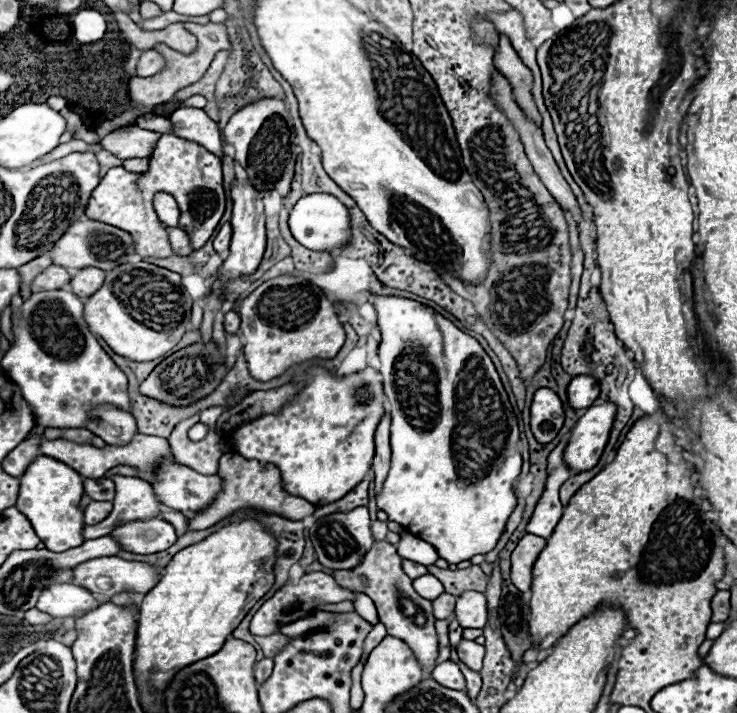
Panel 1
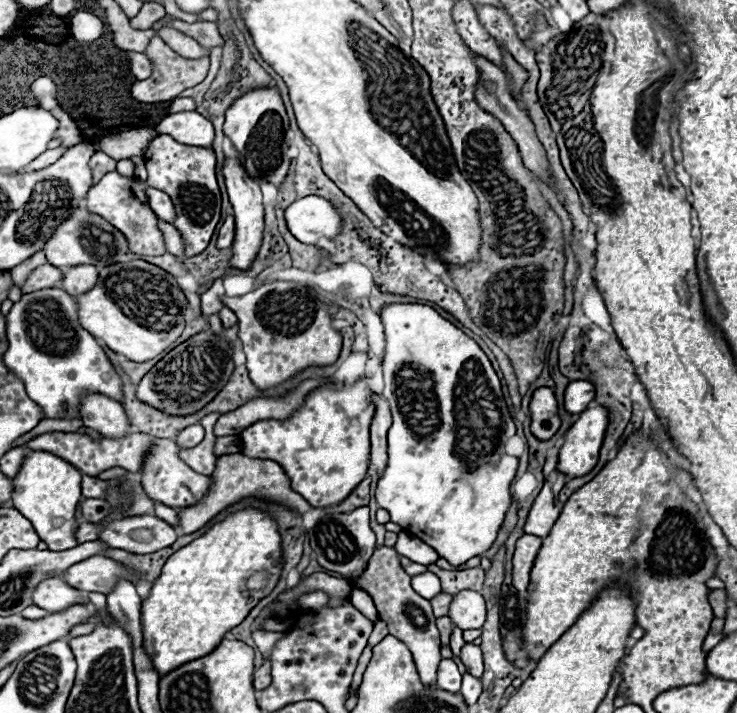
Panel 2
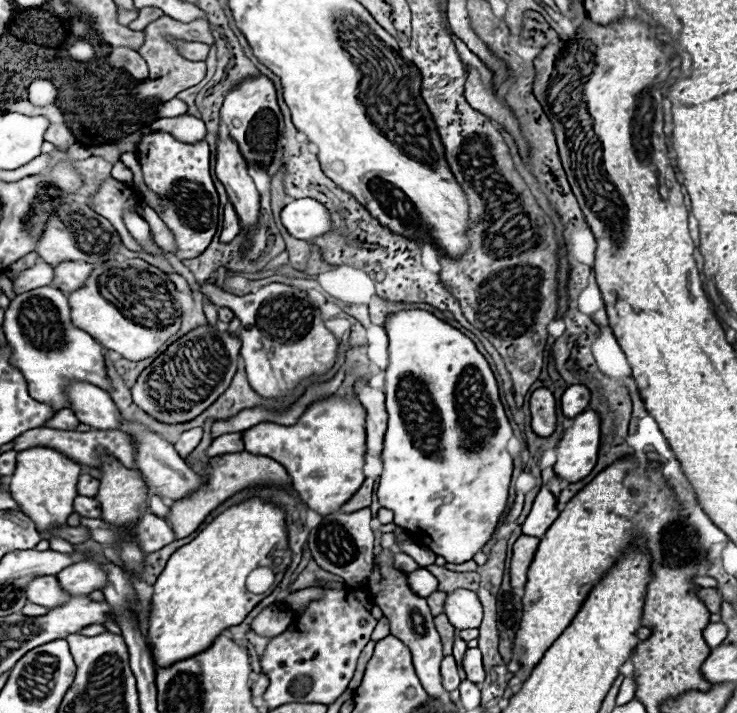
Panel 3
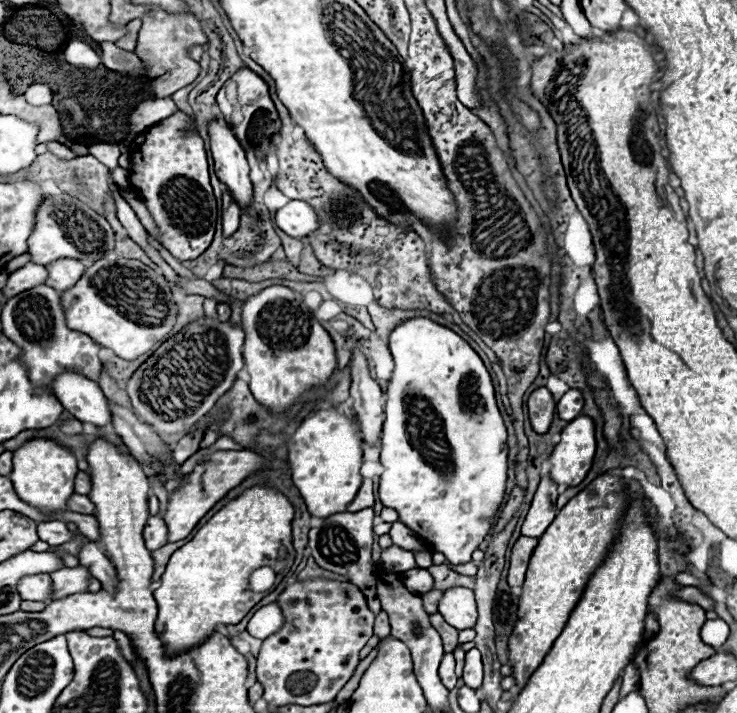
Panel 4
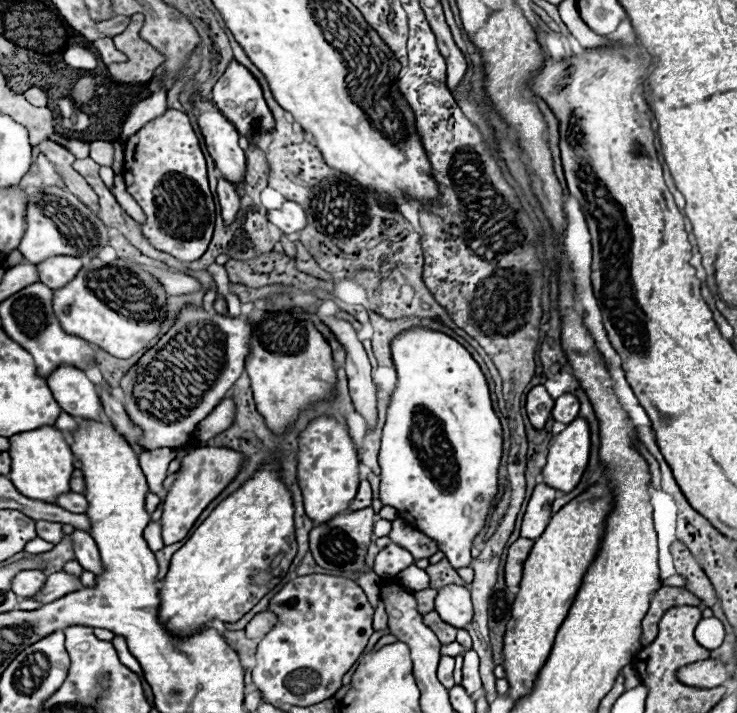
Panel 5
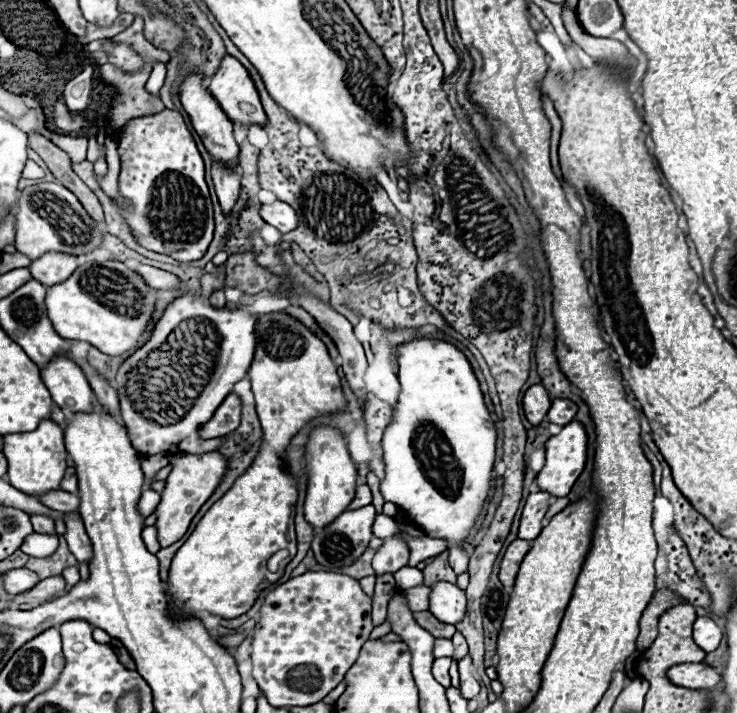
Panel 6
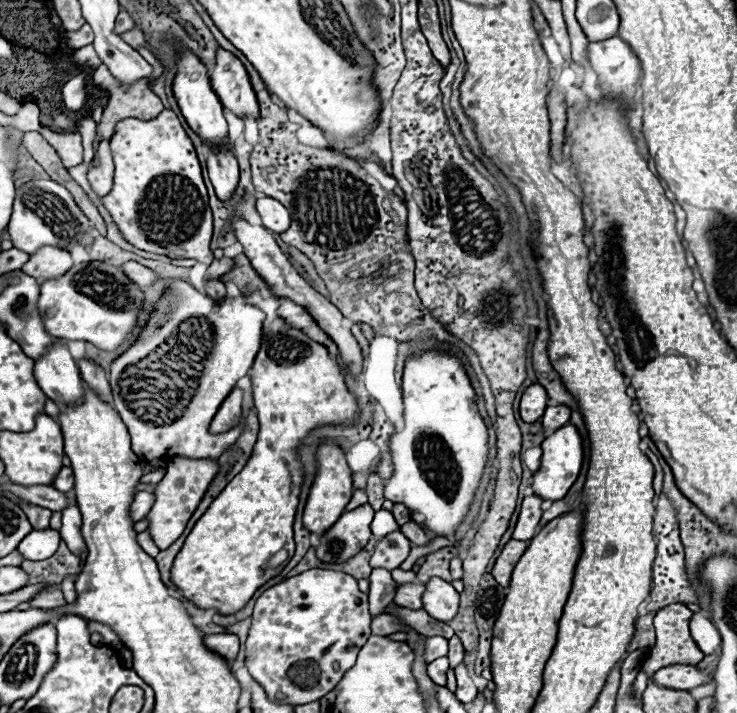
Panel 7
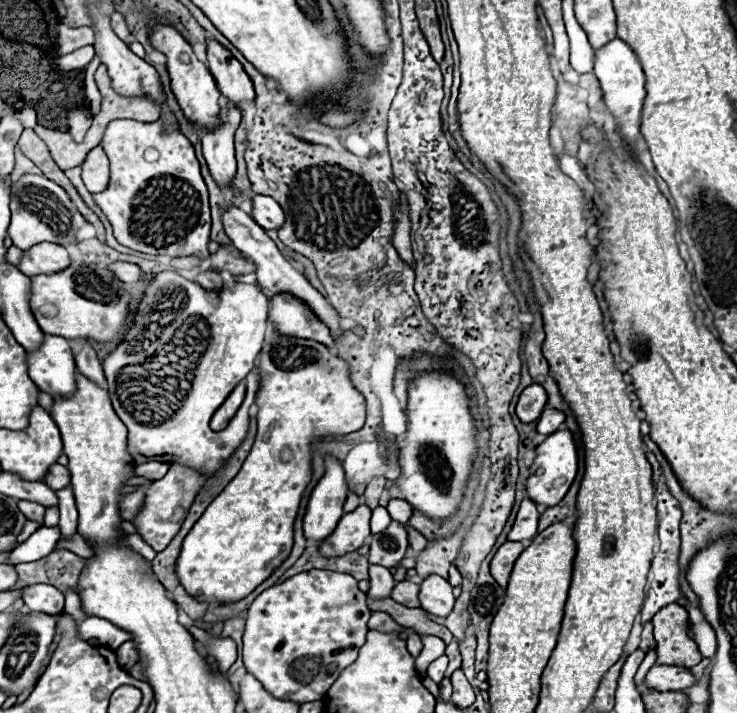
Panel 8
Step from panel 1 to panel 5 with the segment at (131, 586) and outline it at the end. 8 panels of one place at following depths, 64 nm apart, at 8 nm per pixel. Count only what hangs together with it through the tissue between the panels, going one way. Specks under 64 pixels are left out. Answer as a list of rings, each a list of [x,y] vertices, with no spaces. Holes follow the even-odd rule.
[[[54,572],[54,574],[50,574],[46,578],[44,586],[40,588],[38,594],[32,596],[32,600],[42,602],[42,604],[48,604],[48,602],[58,600],[60,596],[64,596],[68,592],[74,592],[76,588],[82,588],[80,578],[74,578],[74,576],[66,574],[66,572]]]

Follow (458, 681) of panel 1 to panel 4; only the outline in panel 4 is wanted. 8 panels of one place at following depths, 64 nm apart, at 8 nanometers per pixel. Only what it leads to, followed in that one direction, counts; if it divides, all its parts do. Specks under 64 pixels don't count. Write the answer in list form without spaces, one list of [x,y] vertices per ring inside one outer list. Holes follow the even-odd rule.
[[[444,654],[438,674],[440,674],[442,684],[444,684],[448,690],[452,690],[452,688],[458,684],[458,678],[456,678],[456,674],[454,674],[454,656],[452,656],[452,654]]]

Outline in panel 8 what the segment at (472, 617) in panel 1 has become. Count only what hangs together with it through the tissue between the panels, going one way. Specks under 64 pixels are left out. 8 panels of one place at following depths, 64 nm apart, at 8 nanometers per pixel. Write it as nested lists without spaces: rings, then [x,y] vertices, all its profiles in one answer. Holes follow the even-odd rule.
[[[432,574],[420,582],[418,598],[420,598],[420,608],[434,616],[448,616],[454,606],[452,586],[436,574]]]

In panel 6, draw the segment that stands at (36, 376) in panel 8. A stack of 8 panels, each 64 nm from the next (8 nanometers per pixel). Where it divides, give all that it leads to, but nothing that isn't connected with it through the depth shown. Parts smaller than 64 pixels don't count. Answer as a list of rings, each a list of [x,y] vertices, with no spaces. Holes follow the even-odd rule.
[[[54,356],[40,368],[40,378],[52,400],[66,412],[90,412],[94,394],[80,366],[68,356]]]

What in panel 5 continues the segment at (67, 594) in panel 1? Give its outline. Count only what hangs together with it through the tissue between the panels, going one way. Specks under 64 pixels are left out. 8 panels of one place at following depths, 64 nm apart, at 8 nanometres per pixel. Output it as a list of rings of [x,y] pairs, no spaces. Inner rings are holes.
[[[24,570],[18,572],[12,578],[12,592],[16,592],[16,596],[20,598],[30,598],[34,594],[38,594],[38,590],[44,586],[46,576],[40,570]]]

